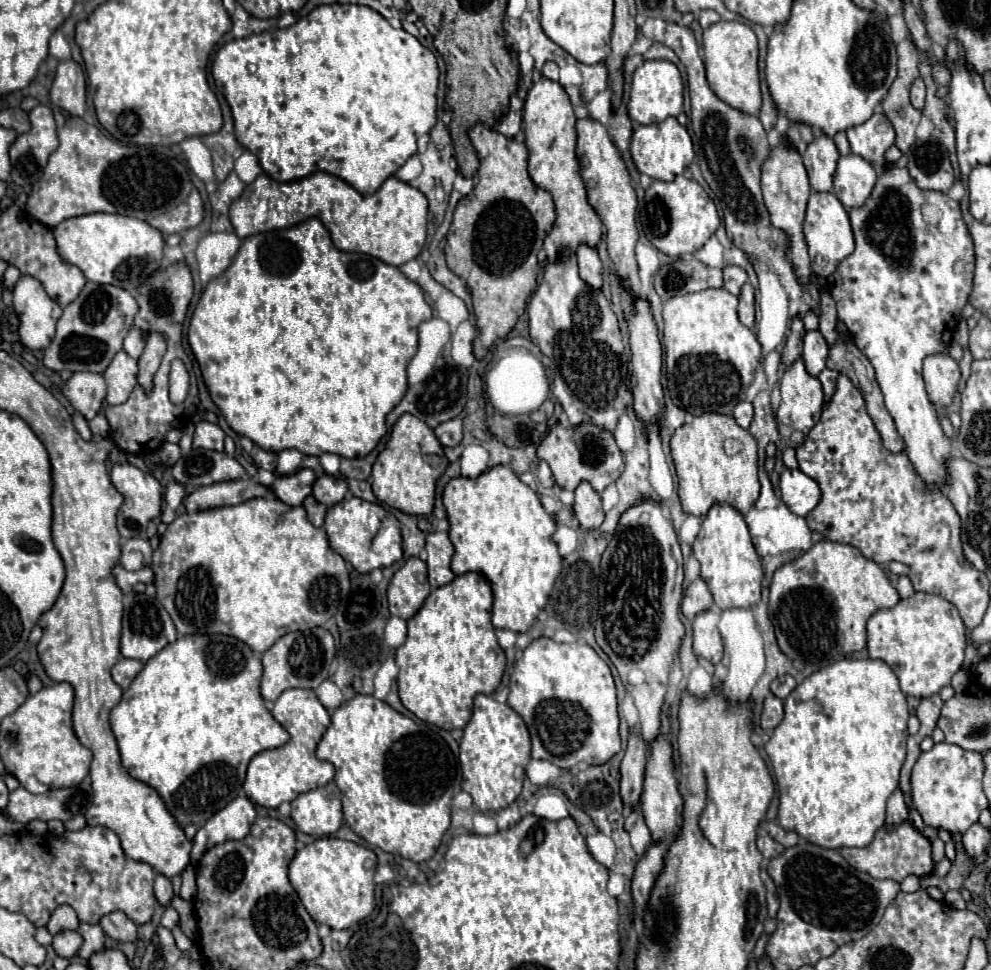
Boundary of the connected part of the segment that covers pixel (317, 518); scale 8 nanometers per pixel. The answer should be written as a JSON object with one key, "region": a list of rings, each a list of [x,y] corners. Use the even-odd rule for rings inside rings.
{"region":[[[311,495],[305,499],[303,507],[305,507],[305,511],[307,511],[309,521],[311,521],[315,527],[323,527],[323,519],[325,519],[327,507],[323,507],[323,505],[321,505],[319,501],[315,501]]]}

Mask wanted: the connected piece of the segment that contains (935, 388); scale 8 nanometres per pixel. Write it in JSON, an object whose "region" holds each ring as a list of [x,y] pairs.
{"region":[[[947,353],[929,355],[923,363],[923,379],[931,403],[937,409],[943,409],[953,403],[961,371],[957,361],[951,359]]]}

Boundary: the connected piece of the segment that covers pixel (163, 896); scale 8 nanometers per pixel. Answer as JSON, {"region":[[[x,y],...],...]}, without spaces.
{"region":[[[159,873],[155,875],[155,897],[157,897],[159,905],[163,905],[163,907],[167,907],[171,903],[171,899],[173,899],[171,881],[167,877],[159,875]]]}

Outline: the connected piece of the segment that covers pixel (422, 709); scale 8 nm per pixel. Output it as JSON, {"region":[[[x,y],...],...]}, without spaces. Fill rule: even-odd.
{"region":[[[463,573],[457,575],[451,583],[431,591],[423,607],[407,621],[407,641],[395,653],[395,661],[399,667],[397,685],[403,705],[421,721],[433,723],[447,731],[463,729],[473,715],[475,695],[491,695],[499,687],[505,671],[505,653],[497,643],[495,627],[491,623],[491,607],[493,591],[489,581],[479,573]]]}

